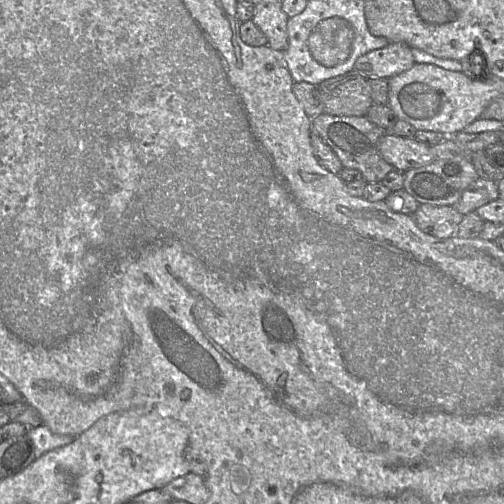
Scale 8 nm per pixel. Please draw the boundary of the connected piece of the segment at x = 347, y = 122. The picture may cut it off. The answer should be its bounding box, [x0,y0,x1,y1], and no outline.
[312,113,394,183]

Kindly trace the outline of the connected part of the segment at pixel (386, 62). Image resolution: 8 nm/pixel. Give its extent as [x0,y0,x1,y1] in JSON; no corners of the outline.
[354,42,415,79]

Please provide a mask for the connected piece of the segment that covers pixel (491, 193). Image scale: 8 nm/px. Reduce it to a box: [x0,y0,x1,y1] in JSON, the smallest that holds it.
[453,178,499,215]

